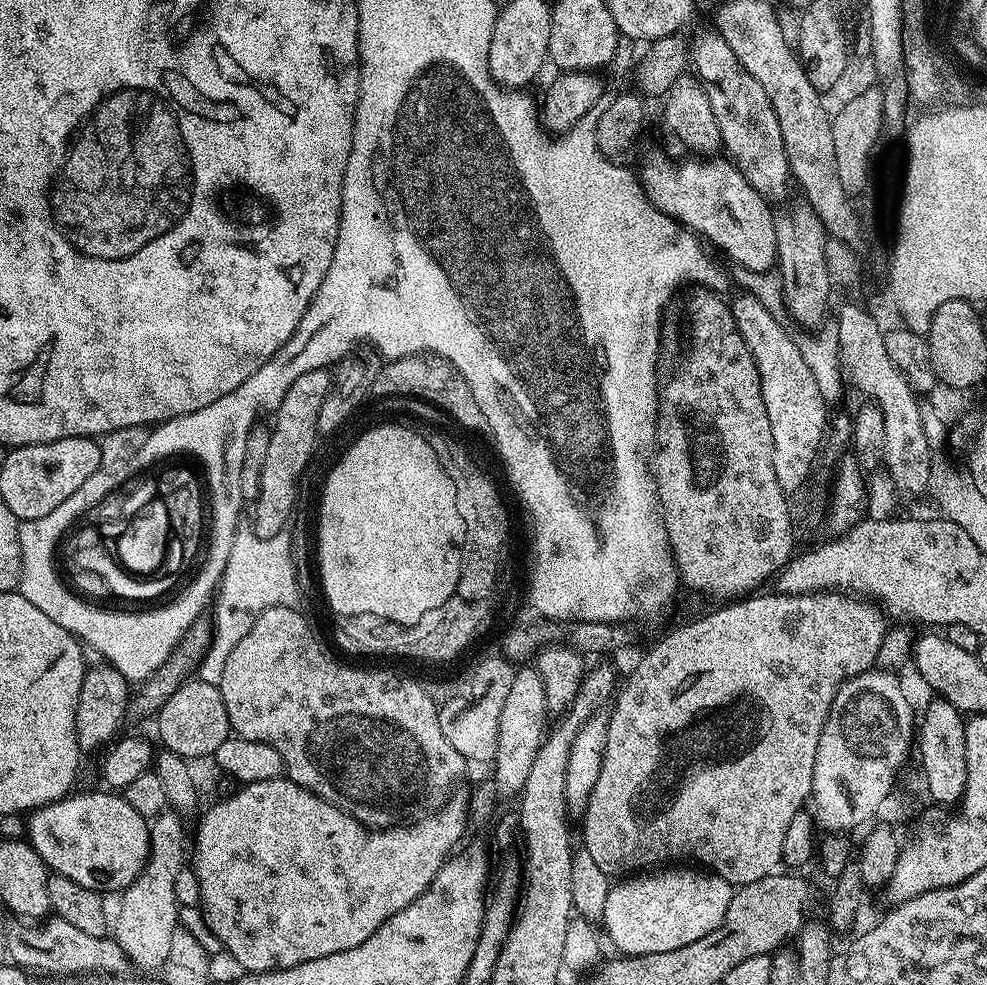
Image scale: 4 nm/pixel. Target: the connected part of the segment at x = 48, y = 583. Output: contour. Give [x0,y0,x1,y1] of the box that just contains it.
[18,470,120,606]

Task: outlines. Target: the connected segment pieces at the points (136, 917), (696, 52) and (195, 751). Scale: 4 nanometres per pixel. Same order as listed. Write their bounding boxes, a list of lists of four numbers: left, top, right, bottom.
[[114,810,190,968],[690,30,792,202],[154,678,232,762]]

